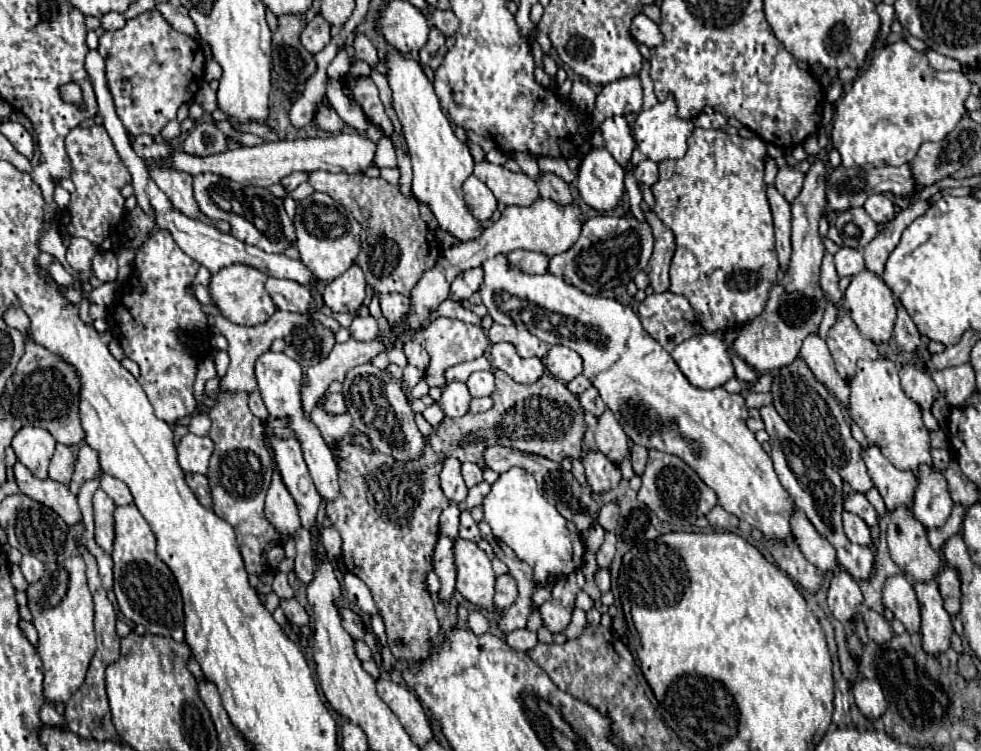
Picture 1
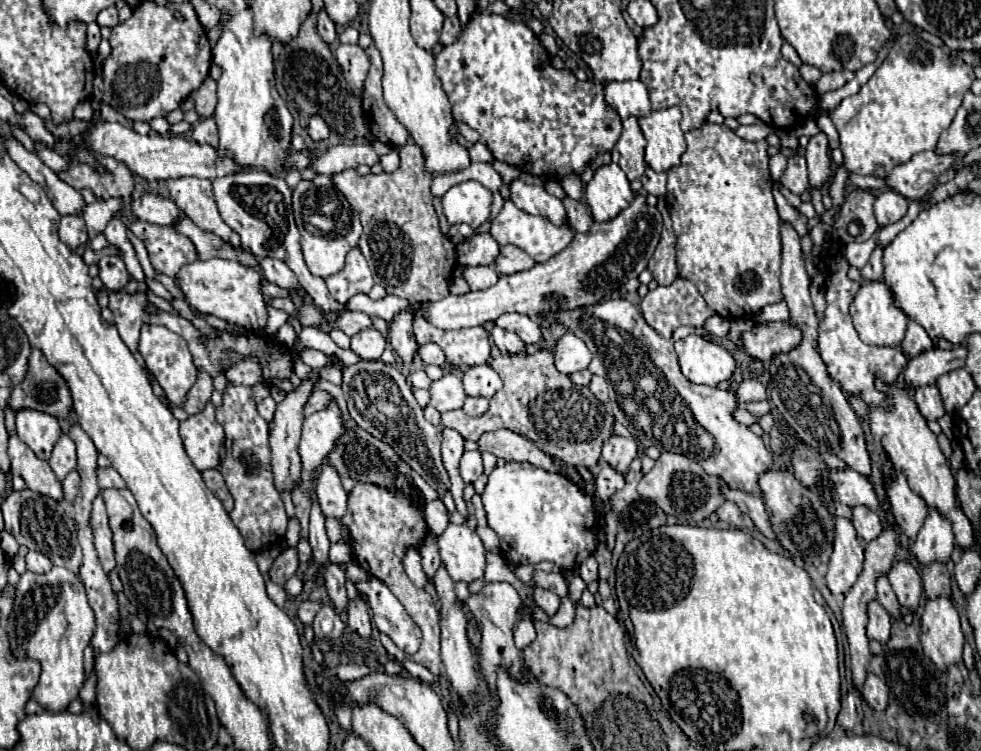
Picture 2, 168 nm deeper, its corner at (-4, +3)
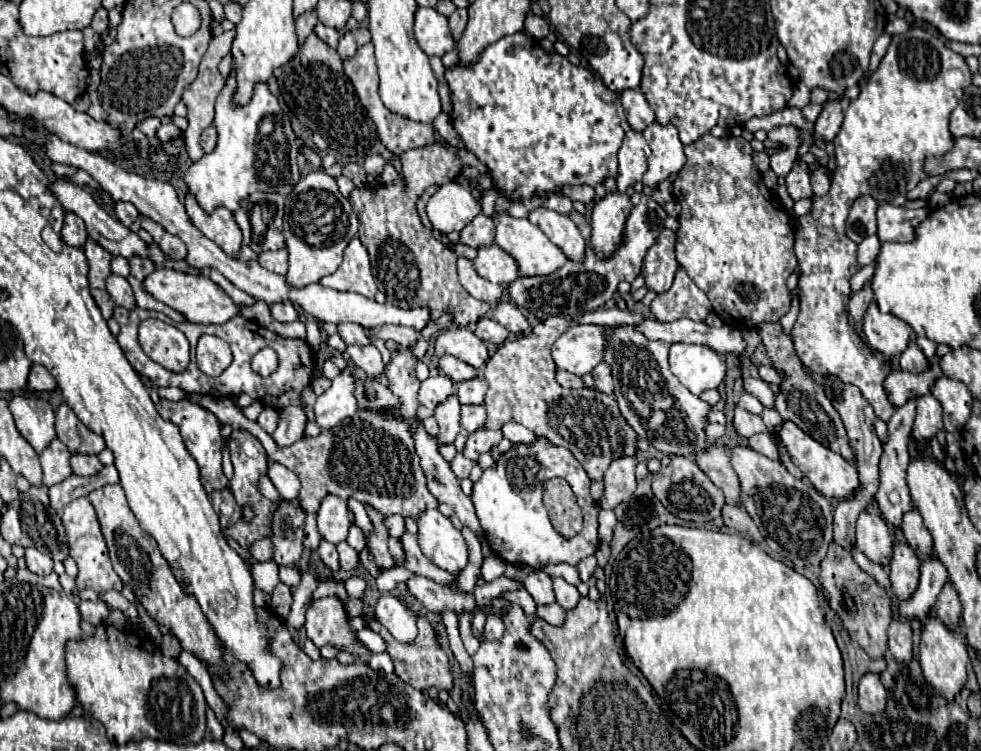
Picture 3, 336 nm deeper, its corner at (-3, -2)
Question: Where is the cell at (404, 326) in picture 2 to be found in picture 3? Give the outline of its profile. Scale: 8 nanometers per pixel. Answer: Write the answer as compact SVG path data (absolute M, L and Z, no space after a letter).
M397 349L385 369L387 387L397 395L397 409L359 409L355 417L343 419L339 425L323 431L317 437L303 437L289 447L277 447L277 443L267 435L257 421L249 421L237 403L229 397L207 397L207 395L187 395L189 401L207 407L221 423L233 429L249 431L267 451L271 461L279 461L291 469L301 479L301 493L297 501L307 513L315 513L325 495L337 495L347 501L349 497L377 509L383 515L417 517L421 511L437 507L439 501L429 493L423 469L419 465L419 455L415 453L415 443L411 437L411 423L417 421L417 391L419 379L415 377L417 359L411 349Z

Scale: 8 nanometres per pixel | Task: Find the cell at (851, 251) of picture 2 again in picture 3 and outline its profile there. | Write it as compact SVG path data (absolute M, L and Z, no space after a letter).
M871 235L871 237L863 239L861 245L859 245L859 251L857 251L857 259L859 259L861 267L873 263L879 255L879 249L881 249L881 241L879 241L877 235Z

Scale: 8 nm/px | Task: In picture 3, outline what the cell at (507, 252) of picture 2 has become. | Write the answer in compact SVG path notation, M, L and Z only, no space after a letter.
M497 245L479 249L477 257L473 259L473 269L487 281L499 283L499 285L509 285L519 277L515 259Z

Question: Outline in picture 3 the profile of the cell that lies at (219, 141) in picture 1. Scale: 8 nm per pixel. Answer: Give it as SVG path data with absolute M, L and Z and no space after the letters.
M211 125L201 133L201 147L205 153L211 153L215 149L215 143L217 143L217 129Z

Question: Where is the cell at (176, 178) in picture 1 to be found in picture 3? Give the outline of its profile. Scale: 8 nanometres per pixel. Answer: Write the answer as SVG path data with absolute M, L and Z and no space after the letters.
M187 195L185 199L185 209L187 215L191 217L193 225L213 243L217 243L227 257L239 257L239 249L243 245L243 235L239 225L235 225L233 213L227 211L225 207L215 209L215 213L205 213L199 203Z

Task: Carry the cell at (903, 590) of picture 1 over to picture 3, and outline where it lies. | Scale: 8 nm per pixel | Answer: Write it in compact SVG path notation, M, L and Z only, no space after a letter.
M897 543L891 559L891 585L899 599L909 599L919 585L919 557L907 543Z

